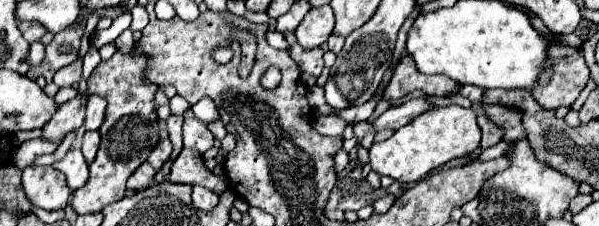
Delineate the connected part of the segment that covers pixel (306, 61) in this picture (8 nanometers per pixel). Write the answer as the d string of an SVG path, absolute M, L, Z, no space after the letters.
M298 42L290 46L290 56L294 58L294 62L298 64L298 68L302 72L308 72L312 76L320 76L322 68L324 68L324 60L322 60L322 48L312 48L312 50L304 50Z

